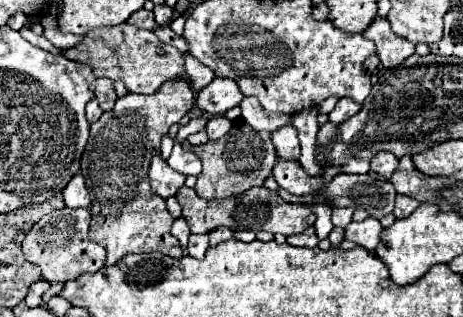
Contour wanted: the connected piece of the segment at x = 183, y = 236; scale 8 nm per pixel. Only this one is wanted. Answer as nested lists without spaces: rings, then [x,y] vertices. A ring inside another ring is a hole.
[[[180,217],[180,219],[176,219],[176,221],[174,221],[174,225],[172,225],[172,235],[180,241],[180,245],[182,245],[182,247],[186,247],[186,245],[188,245],[190,227],[188,227],[188,223],[184,221],[184,217]]]

